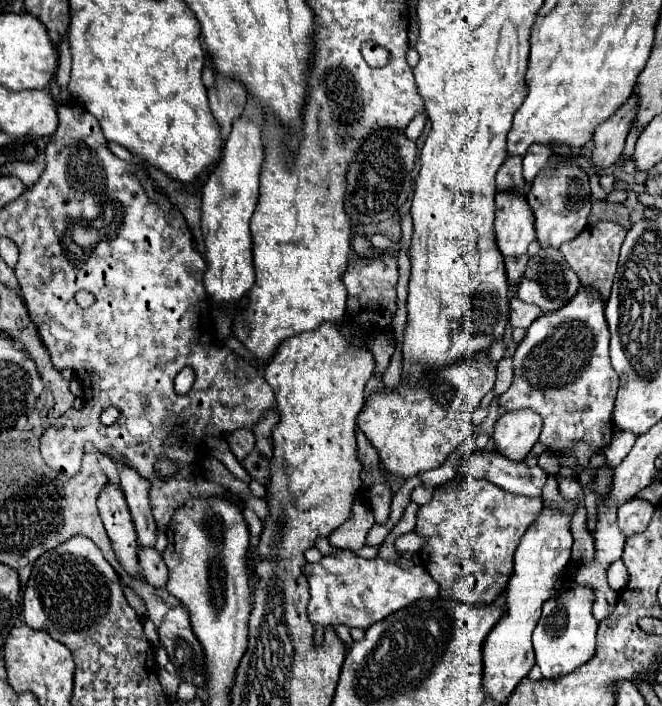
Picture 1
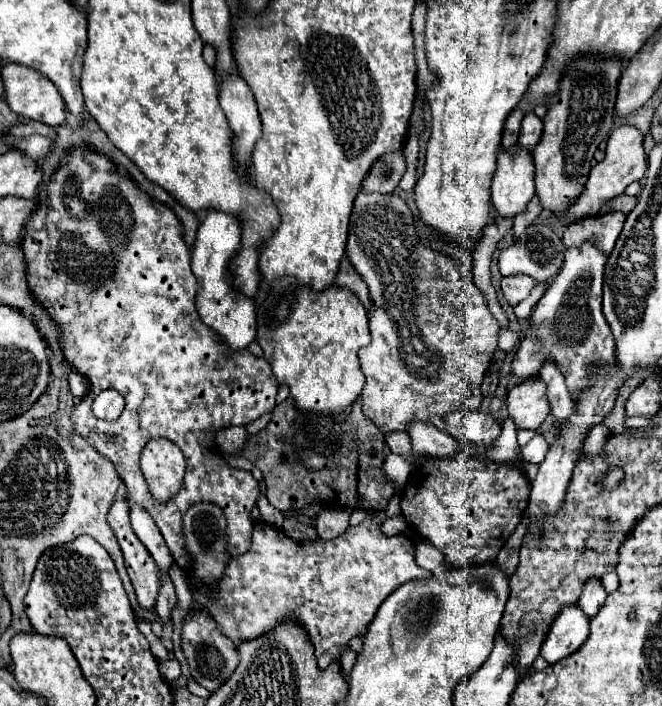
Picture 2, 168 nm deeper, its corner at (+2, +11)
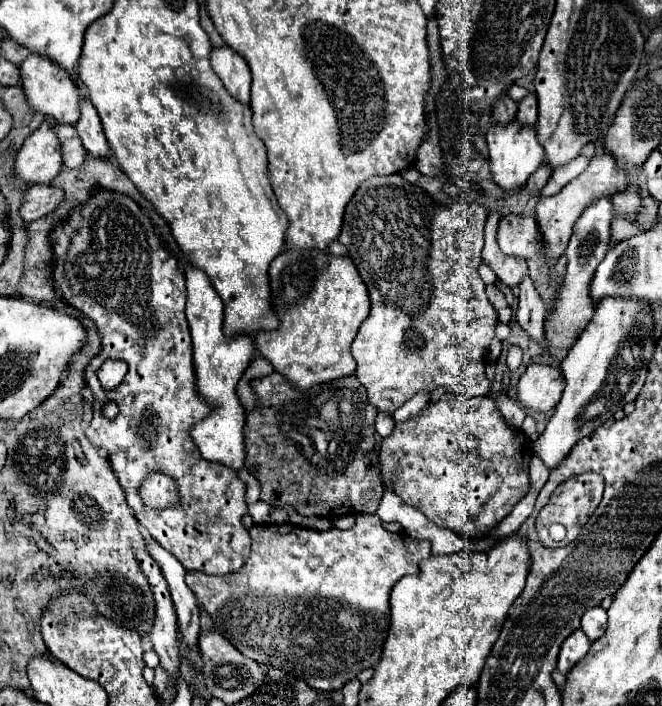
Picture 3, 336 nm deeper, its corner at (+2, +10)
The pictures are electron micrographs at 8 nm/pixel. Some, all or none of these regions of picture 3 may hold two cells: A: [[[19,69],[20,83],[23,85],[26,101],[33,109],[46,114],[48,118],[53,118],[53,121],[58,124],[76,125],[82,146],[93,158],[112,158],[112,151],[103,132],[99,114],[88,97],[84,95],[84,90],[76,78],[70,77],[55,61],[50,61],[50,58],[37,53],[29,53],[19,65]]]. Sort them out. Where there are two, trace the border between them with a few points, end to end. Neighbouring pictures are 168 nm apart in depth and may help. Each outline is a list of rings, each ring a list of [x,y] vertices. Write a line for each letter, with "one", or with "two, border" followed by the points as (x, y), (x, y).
A: two, border (83, 94), (79, 103), (80, 115), (75, 122), (76, 124)

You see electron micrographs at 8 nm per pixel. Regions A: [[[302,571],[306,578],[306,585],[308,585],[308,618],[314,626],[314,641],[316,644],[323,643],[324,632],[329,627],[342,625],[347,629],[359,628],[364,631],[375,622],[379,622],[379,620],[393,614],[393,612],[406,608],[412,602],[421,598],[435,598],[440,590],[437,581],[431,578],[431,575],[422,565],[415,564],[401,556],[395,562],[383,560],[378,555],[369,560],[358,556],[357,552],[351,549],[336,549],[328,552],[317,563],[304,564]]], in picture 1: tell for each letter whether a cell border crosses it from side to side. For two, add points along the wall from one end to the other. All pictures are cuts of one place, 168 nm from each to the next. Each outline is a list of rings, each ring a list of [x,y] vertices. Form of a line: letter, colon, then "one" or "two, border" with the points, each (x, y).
A: one

